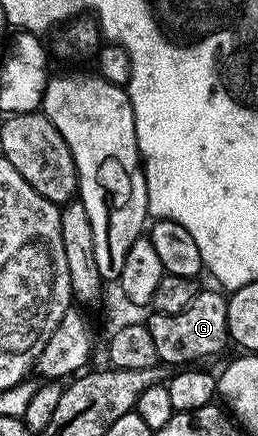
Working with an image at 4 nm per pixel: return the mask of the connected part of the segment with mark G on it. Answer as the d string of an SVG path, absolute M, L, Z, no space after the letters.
M201 289L194 301L177 314L149 313L146 325L154 345L158 347L161 363L173 362L176 368L196 364L199 358L208 358L218 353L224 345L229 345L228 298L219 289L216 290Z

